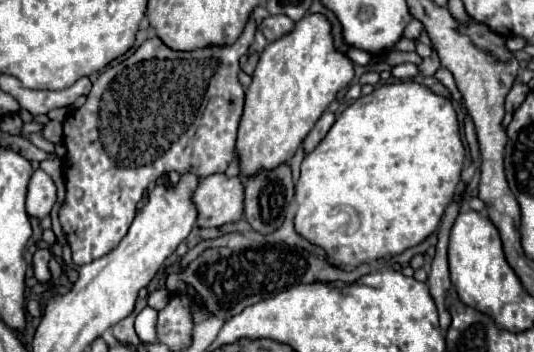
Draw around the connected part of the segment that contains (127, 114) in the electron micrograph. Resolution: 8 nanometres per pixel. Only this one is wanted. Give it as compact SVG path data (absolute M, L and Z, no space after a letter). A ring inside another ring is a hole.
M251 18L235 44L223 48L207 46L193 52L175 52L159 38L151 38L145 40L125 62L99 74L85 104L69 114L63 124L63 144L67 148L63 164L67 198L59 210L59 220L77 266L89 264L119 246L135 218L135 208L145 188L151 182L157 182L163 172L185 174L185 170L193 170L193 166L189 166L189 150L185 150L185 146L193 142L193 134L197 134L197 126L201 126L201 114L205 114L205 106L209 106L213 98L233 102L233 110L243 110L245 90L239 82L239 60L247 54L255 30L257 26Z

